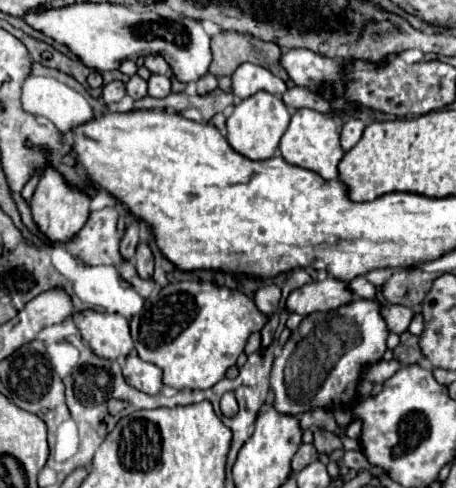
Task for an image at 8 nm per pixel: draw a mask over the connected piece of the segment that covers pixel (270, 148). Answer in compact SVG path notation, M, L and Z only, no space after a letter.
M258 92L252 98L242 100L234 108L232 116L226 120L226 128L228 128L226 138L238 154L260 162L260 160L268 160L274 156L274 152L278 150L280 138L286 132L288 124L290 124L290 114L288 114L286 104L282 102L282 98L268 94L268 92Z

